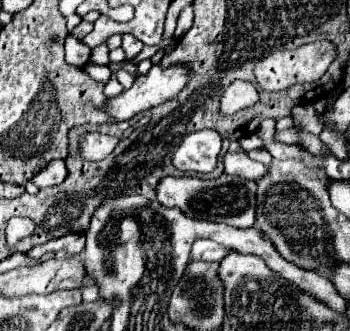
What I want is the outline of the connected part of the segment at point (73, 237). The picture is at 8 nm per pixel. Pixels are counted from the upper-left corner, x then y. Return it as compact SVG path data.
M74 232L74 234L66 234L66 236L60 236L60 238L54 238L54 240L42 244L42 246L36 246L36 248L30 250L30 254L32 254L34 258L40 258L44 252L66 250L68 256L76 256L76 254L80 254L80 252L84 250L84 242L86 242L84 234Z

